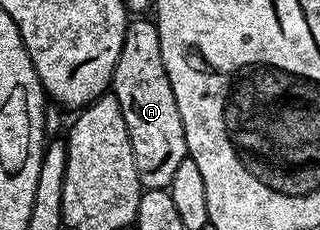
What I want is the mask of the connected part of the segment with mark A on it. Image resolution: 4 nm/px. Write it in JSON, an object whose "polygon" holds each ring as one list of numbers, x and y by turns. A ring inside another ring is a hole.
{"polygon":[[131,20,127,24,124,45,120,47,120,59,116,59,112,91,120,103,120,111,124,111,124,123,128,123,128,139,132,139,132,155,136,159,143,190,169,189,176,167,180,167,188,154,180,111,176,107,176,95,172,95,172,83,168,83,168,71,164,71,164,59,160,55,160,35,153,20]]}

